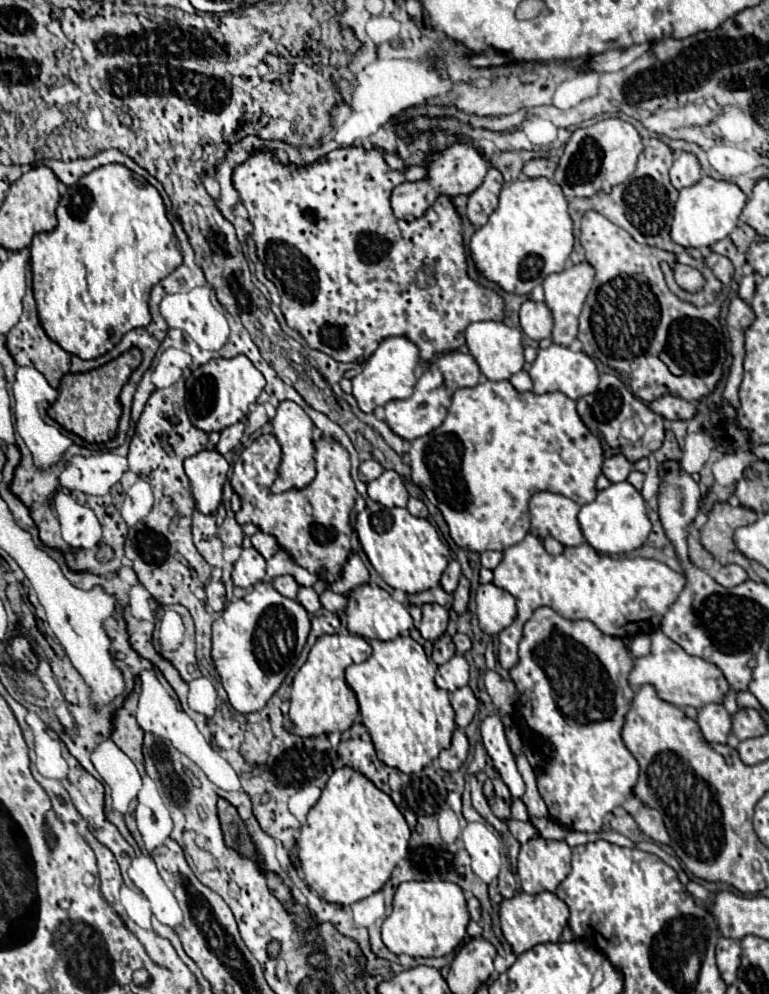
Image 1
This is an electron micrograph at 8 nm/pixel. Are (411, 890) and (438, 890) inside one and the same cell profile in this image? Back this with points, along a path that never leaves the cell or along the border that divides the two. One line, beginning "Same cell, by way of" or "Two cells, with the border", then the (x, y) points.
Same cell, by way of (444, 900), (439, 890)

